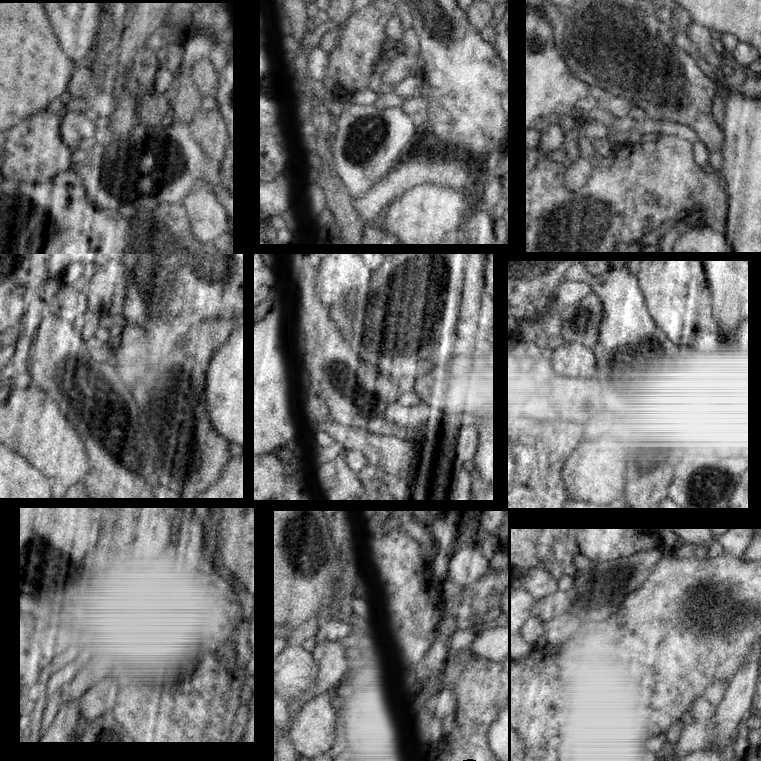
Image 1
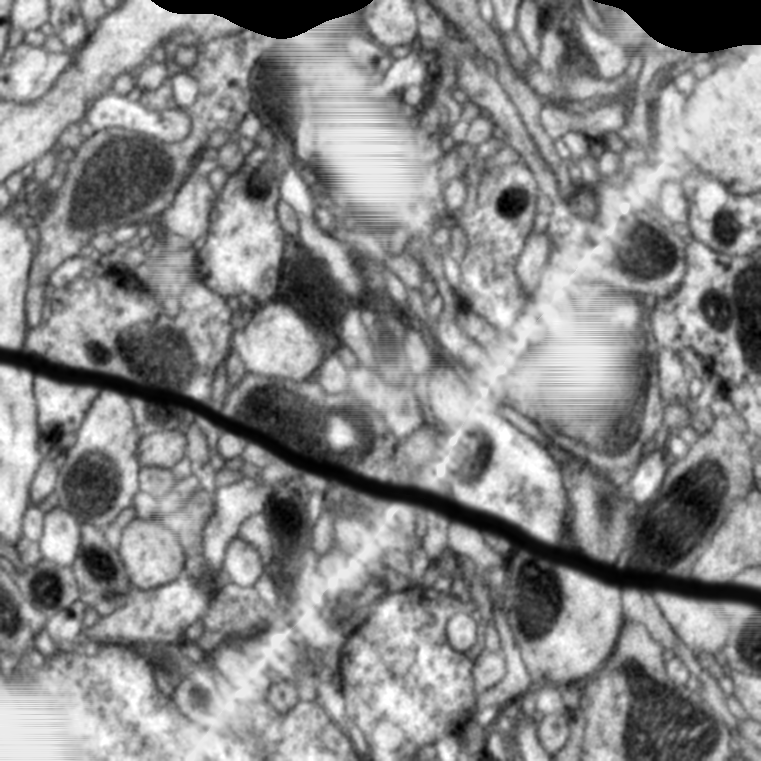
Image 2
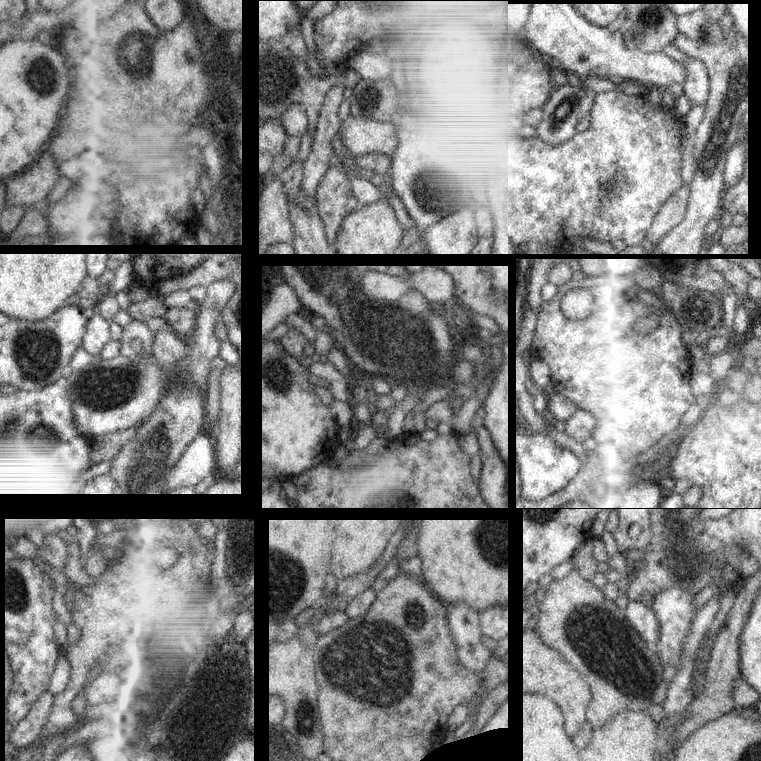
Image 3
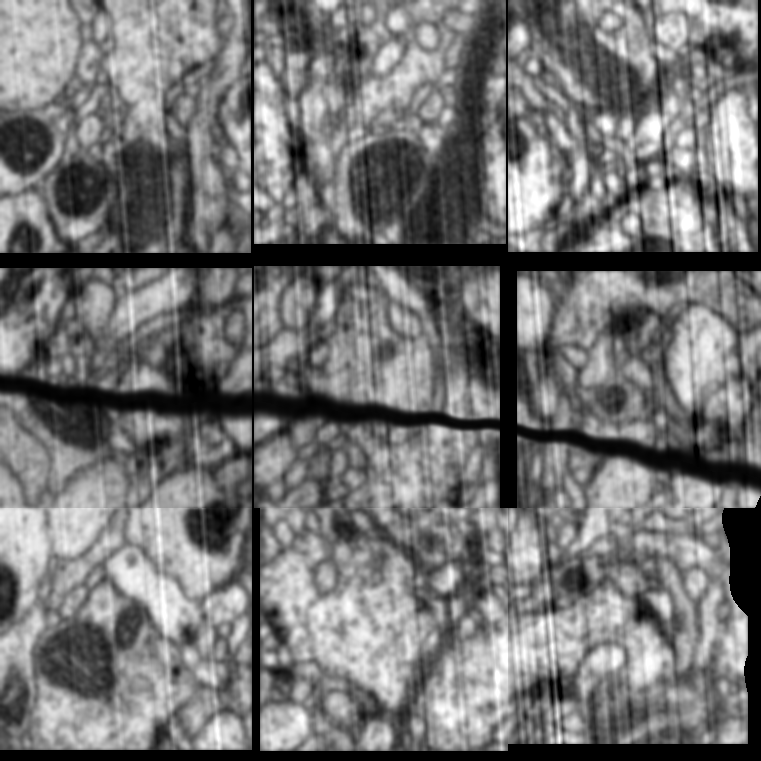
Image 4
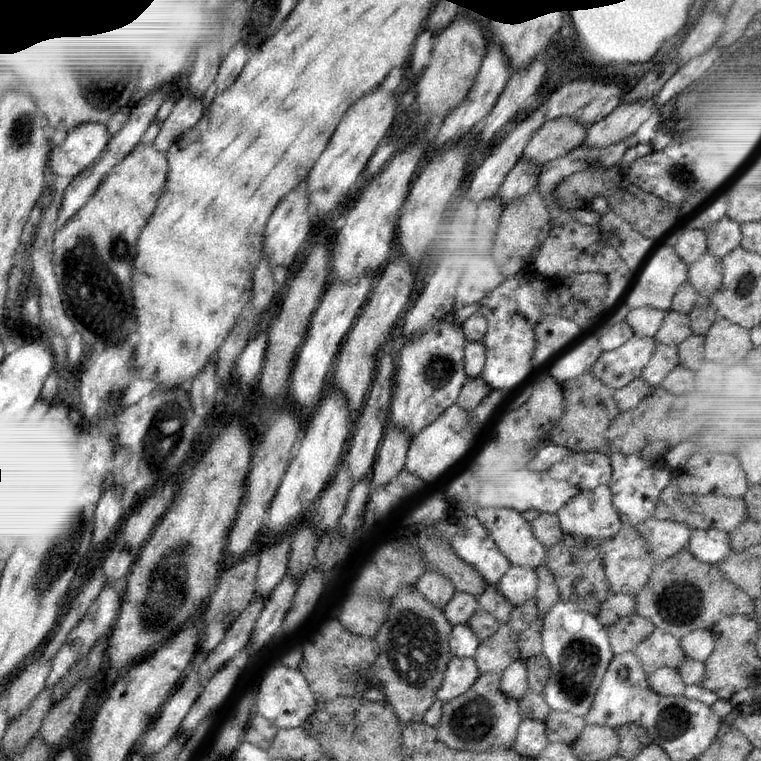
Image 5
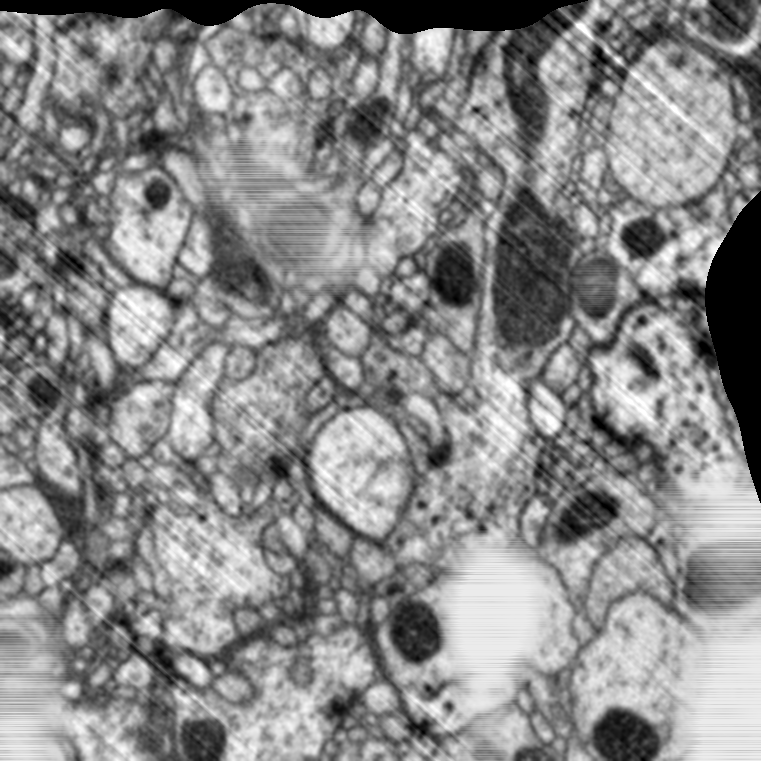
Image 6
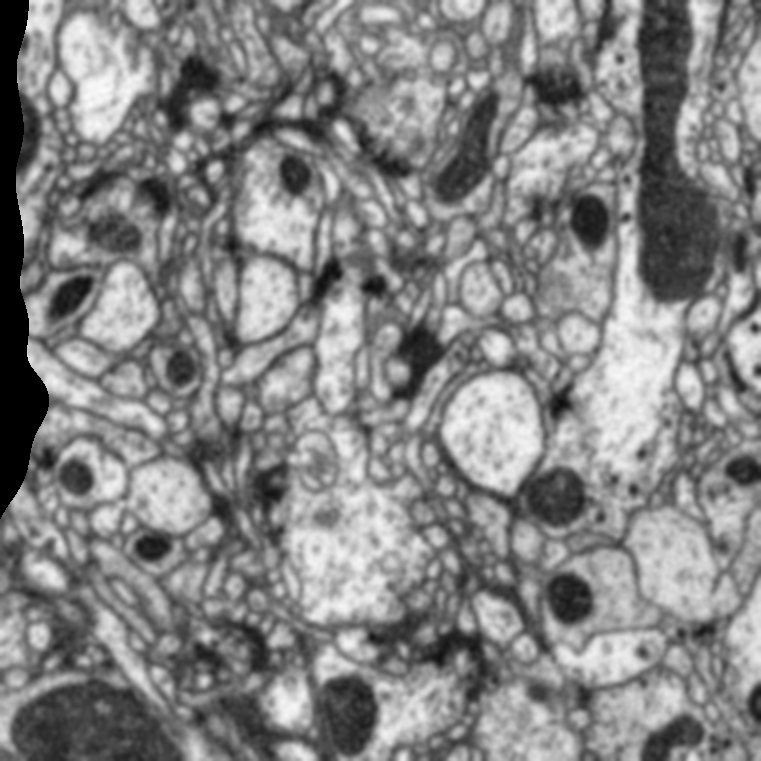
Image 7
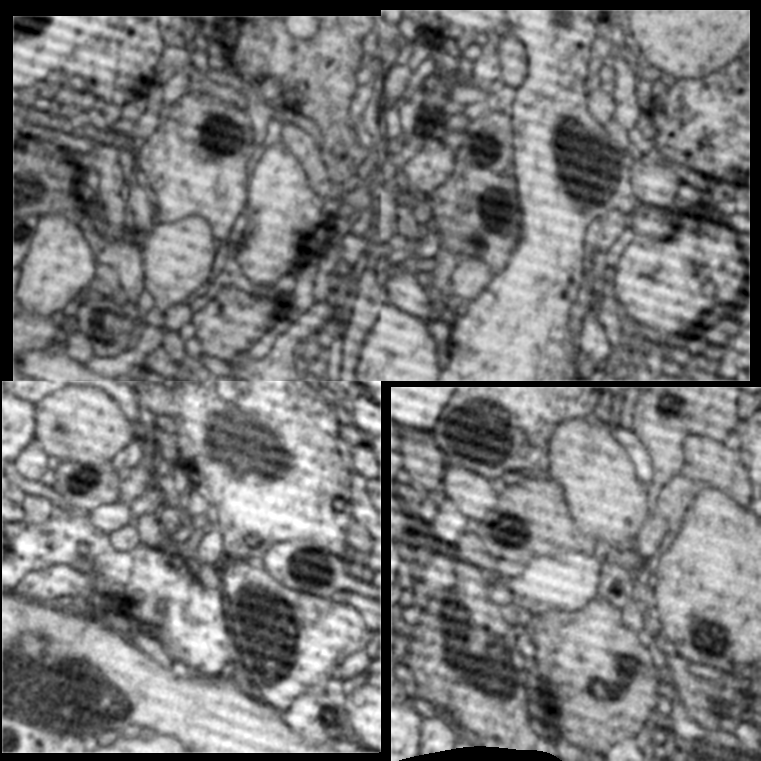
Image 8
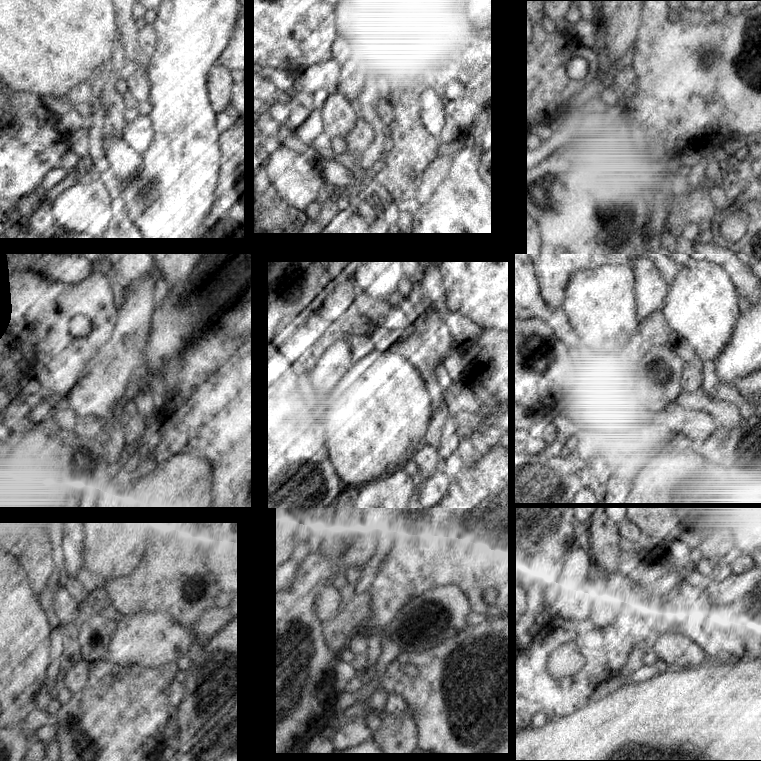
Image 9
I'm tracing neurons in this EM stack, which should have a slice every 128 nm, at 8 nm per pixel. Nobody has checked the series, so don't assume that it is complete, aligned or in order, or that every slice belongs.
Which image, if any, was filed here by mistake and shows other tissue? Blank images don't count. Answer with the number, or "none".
5

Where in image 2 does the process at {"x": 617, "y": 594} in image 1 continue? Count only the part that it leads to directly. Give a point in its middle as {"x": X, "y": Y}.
{"x": 169, "y": 666}

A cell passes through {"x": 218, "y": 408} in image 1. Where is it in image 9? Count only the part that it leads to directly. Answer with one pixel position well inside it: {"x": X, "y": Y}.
{"x": 378, "y": 413}

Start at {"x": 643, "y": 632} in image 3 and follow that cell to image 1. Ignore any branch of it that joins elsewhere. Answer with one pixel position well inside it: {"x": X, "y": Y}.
{"x": 130, "y": 359}

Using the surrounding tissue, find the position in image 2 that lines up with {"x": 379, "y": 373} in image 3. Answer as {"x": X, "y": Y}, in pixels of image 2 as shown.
{"x": 148, "y": 204}

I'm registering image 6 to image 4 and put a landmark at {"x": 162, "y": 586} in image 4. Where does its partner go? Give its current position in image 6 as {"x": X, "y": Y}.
{"x": 450, "y": 697}

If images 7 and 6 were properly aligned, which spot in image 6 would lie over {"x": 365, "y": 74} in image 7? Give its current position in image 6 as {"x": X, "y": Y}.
{"x": 236, "y": 105}

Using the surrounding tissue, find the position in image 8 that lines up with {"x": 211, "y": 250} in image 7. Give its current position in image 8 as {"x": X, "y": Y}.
{"x": 131, "y": 203}

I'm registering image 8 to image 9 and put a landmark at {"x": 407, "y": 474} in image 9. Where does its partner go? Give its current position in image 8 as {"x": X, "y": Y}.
{"x": 357, "y": 400}

